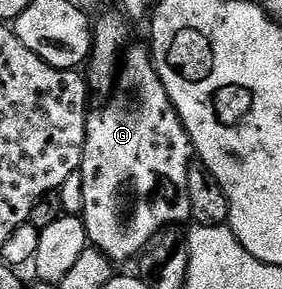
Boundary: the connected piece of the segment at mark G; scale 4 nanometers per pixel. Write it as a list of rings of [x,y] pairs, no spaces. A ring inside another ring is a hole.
[[[133,45],[123,55],[122,73],[118,82],[121,87],[132,89],[132,99],[120,98],[109,106],[100,106],[91,111],[86,124],[84,155],[79,174],[82,176],[84,197],[84,227],[88,241],[95,249],[102,251],[114,264],[139,259],[152,245],[154,239],[169,228],[176,228],[179,222],[188,222],[192,217],[188,195],[188,170],[194,161],[192,141],[162,84],[156,74],[151,53]]]

